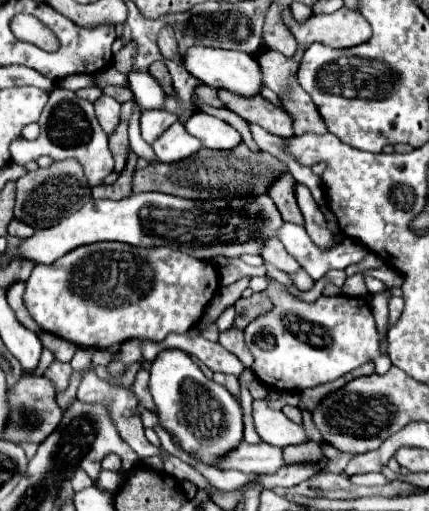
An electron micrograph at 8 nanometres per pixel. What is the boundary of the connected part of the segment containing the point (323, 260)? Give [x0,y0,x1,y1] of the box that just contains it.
[279,222,369,280]

